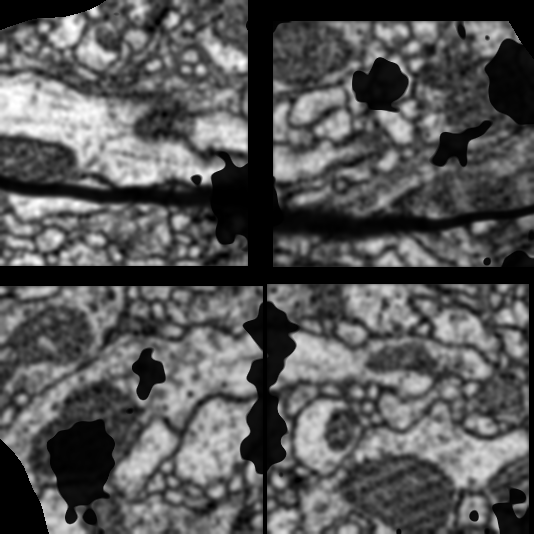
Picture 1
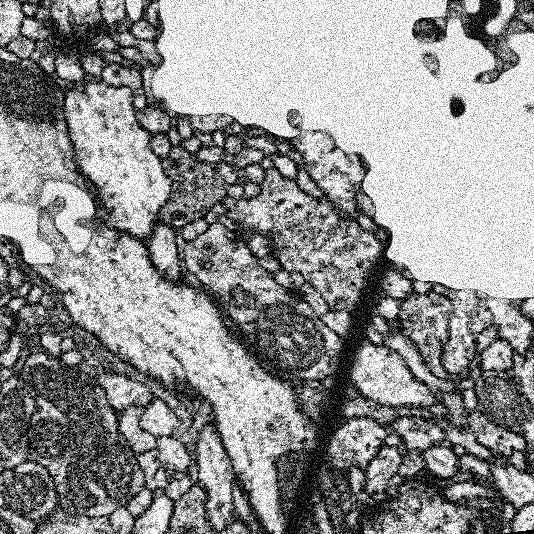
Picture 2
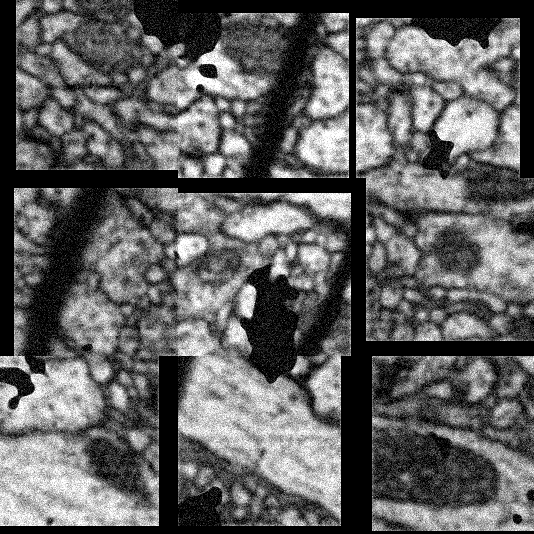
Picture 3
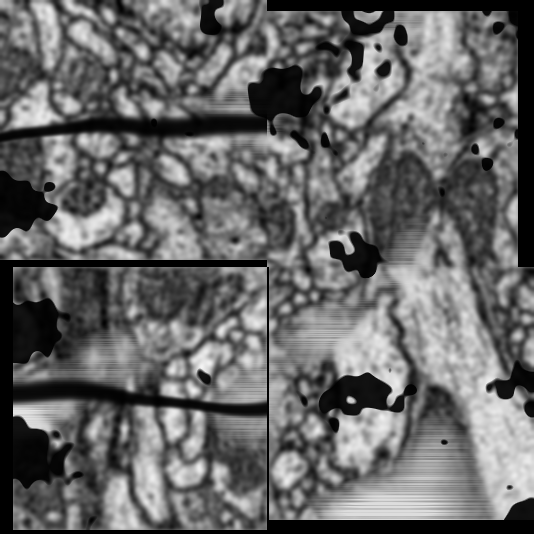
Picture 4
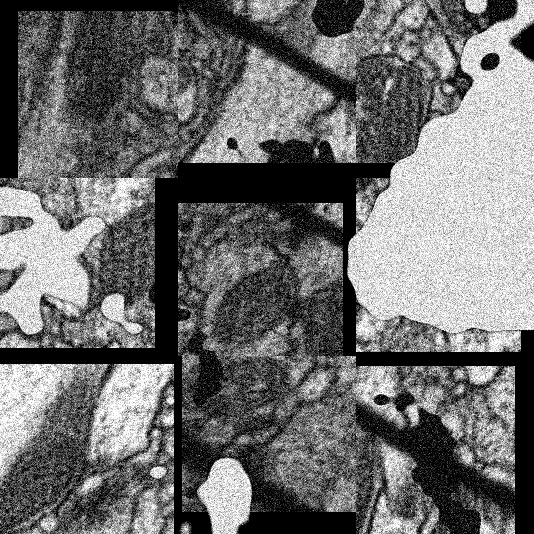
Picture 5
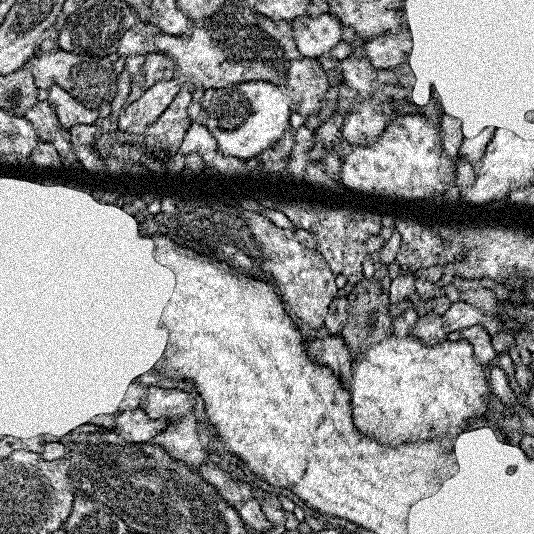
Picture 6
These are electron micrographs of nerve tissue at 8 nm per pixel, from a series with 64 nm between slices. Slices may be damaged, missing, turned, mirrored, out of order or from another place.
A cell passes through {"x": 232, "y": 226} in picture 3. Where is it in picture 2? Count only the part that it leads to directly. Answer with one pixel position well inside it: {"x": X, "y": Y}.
{"x": 215, "y": 471}

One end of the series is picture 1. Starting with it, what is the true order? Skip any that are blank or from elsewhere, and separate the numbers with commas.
1, 4, 5, 2, 3, 6

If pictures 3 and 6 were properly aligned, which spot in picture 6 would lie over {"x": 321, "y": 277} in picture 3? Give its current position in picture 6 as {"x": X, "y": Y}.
{"x": 127, "y": 414}

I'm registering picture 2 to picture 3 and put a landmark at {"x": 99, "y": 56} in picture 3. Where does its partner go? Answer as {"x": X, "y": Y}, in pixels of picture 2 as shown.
{"x": 495, "y": 407}

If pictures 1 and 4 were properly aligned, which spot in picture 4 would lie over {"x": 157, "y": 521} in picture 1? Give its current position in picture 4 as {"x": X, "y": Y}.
{"x": 313, "y": 160}

